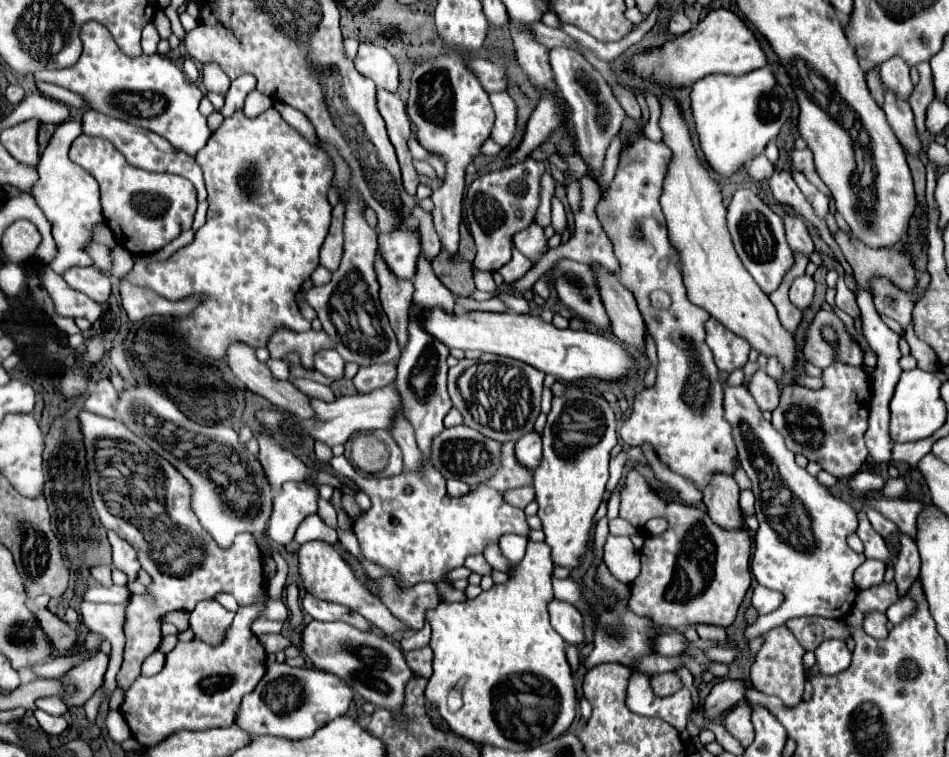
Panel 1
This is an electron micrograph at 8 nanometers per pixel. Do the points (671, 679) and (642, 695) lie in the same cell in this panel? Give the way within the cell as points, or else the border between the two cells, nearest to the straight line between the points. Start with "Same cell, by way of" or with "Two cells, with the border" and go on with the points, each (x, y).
Two cells, with the border (650, 674), (650, 686), (655, 695), (671, 696), (672, 694), (675, 694), (677, 691), (680, 691), (683, 686)

